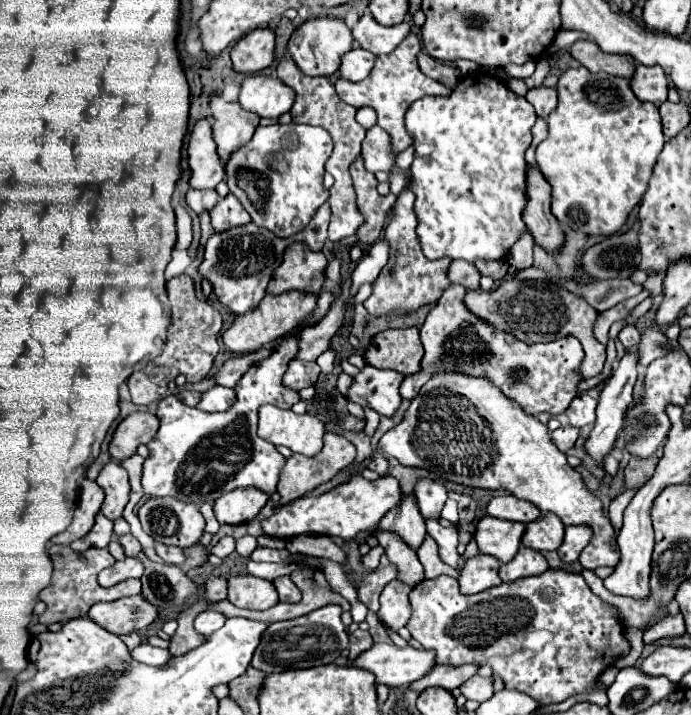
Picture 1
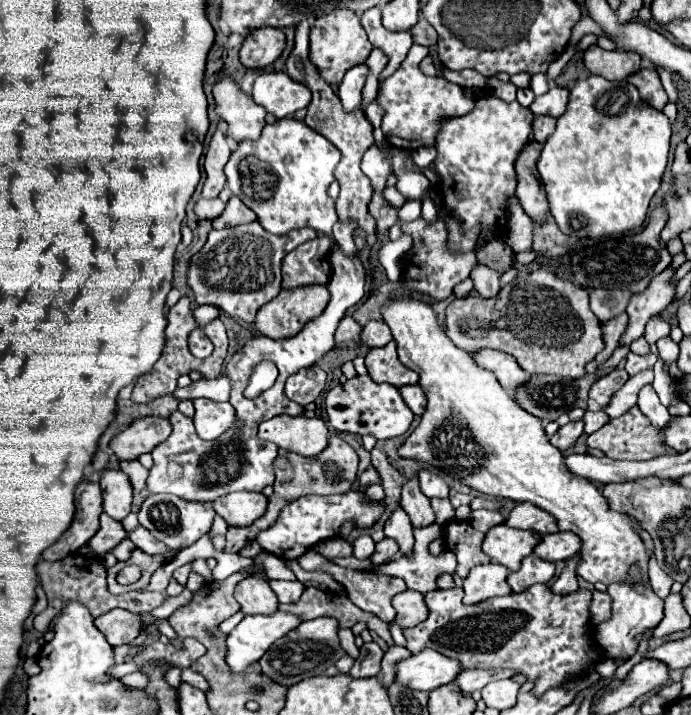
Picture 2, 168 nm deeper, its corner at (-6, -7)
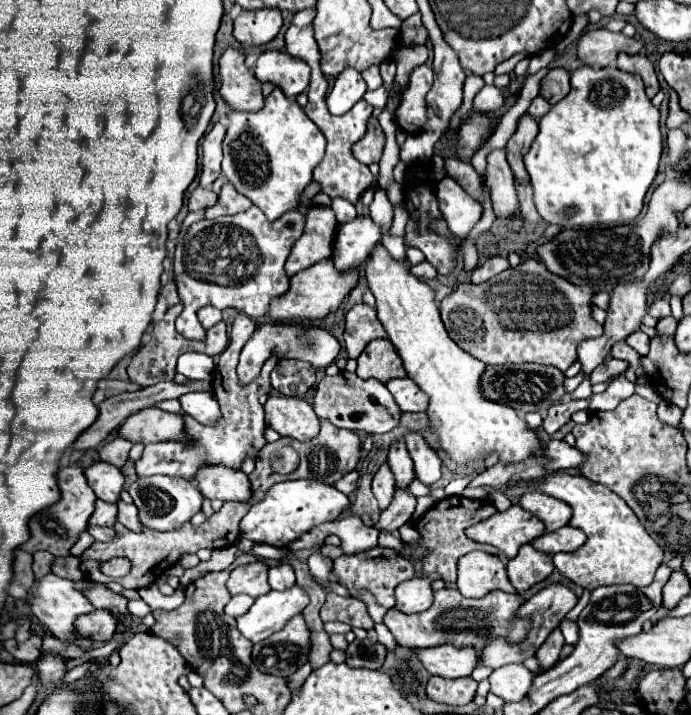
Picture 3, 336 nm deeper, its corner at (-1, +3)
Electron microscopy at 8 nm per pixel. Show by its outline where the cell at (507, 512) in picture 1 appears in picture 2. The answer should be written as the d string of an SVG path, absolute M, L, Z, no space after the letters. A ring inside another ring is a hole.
M522 502L516 504L514 510L510 512L510 518L506 520L508 526L512 528L524 528L524 530L534 530L538 534L552 534L558 532L558 524L556 518L552 514L548 514L546 510L540 510L538 506L530 504L530 502Z

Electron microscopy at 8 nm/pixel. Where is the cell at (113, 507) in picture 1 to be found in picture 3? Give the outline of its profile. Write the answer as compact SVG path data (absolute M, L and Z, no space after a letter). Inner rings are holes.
M95 462L85 470L85 476L99 500L109 504L119 502L119 494L125 478L117 466L111 466L107 462Z

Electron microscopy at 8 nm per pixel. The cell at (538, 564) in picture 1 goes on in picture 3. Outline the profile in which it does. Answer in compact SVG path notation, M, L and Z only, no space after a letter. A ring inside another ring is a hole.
M531 544L519 548L519 554L509 560L507 576L517 592L529 590L533 584L545 580L553 572L553 556L535 550Z

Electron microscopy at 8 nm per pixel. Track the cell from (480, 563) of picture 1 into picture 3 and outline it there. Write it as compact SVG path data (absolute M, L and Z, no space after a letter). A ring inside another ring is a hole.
M471 552L459 558L457 590L465 598L483 598L491 590L515 592L501 558L487 552Z

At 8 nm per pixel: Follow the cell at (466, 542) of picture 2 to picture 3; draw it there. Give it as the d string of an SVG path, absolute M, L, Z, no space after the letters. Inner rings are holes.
M451 496L445 498L441 502L437 502L435 506L431 506L427 510L427 514L415 522L415 528L421 534L421 540L417 544L423 544L429 548L429 554L425 556L425 560L421 564L417 564L415 568L421 572L439 572L443 582L455 582L457 580L457 560L473 550L483 550L487 554L499 554L499 550L495 546L489 544L479 544L473 542L471 538L467 538L465 530L471 524L477 524L481 520L487 520L489 516L495 514L495 508L489 500L469 500L463 496Z

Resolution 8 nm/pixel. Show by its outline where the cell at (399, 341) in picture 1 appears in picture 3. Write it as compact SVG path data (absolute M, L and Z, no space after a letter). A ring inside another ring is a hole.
M377 338L365 346L361 356L357 358L357 374L361 378L377 378L379 382L389 382L393 378L407 376L403 362L395 350L395 346L385 340Z

